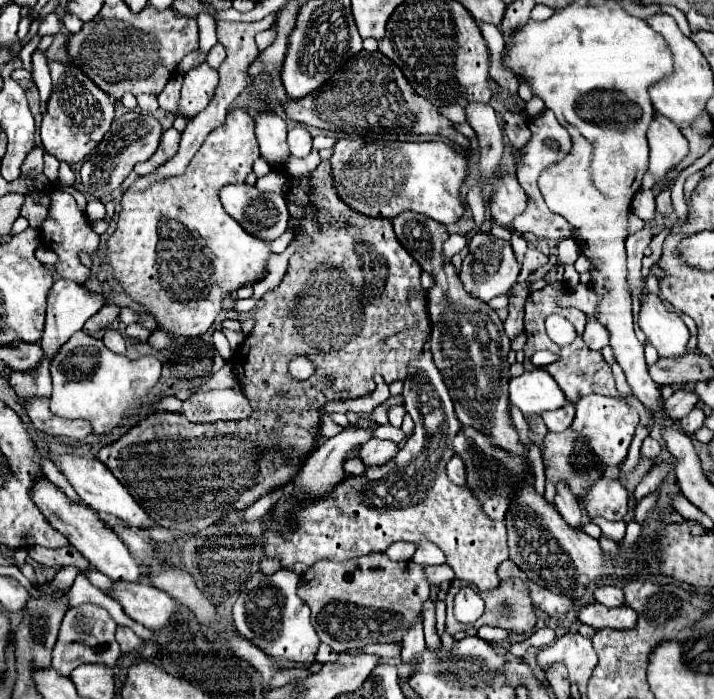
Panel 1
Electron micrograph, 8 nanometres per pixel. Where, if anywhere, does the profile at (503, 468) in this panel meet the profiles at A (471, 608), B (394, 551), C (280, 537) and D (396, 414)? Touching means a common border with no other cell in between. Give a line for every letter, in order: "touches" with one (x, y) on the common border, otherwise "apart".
A: apart
B: apart
C: touches (480, 506)
D: apart

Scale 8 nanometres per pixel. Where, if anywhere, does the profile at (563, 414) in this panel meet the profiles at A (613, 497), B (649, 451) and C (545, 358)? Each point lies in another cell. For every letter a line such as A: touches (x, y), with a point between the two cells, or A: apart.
A: apart
B: apart
C: apart

